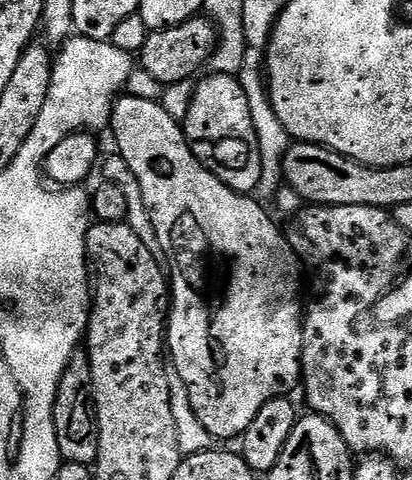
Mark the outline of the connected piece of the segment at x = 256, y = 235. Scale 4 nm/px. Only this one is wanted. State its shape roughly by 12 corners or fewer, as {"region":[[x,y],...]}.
{"region":[[156,99],[111,132],[197,290],[167,355],[218,441],[298,390],[303,275]]}

